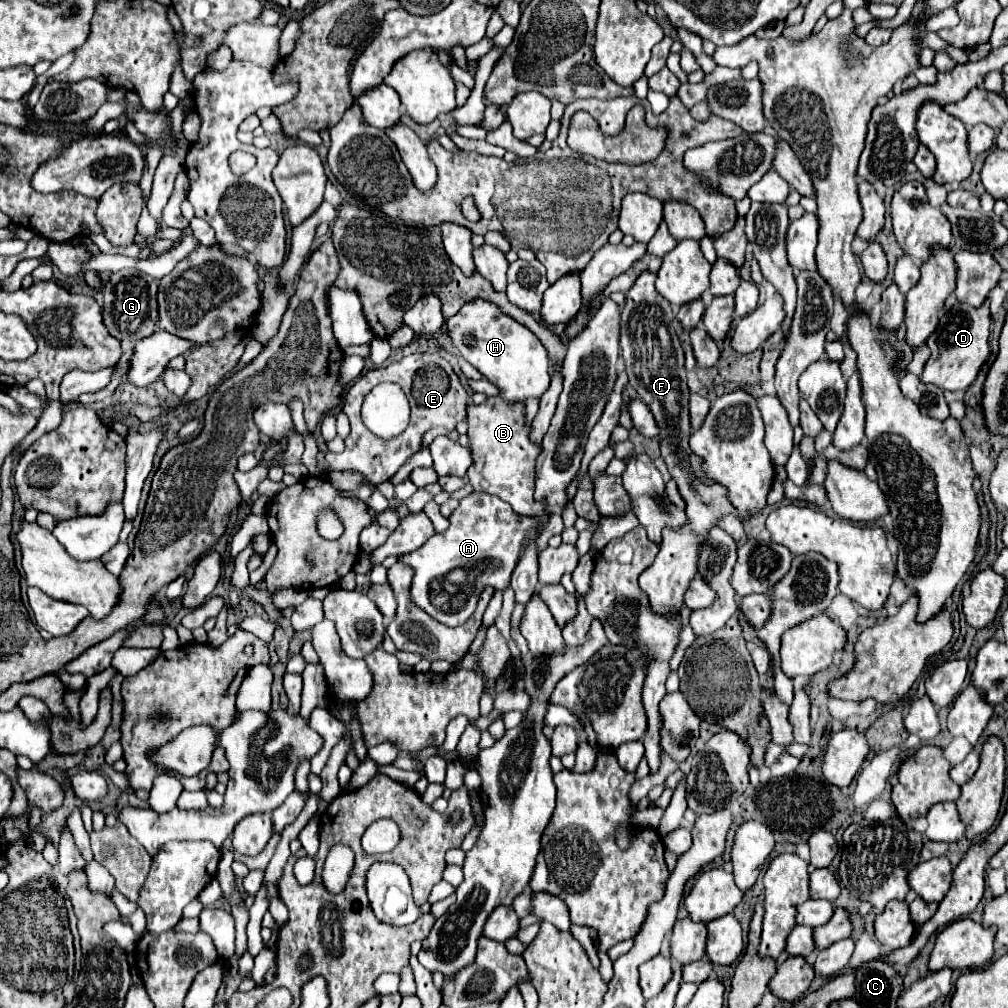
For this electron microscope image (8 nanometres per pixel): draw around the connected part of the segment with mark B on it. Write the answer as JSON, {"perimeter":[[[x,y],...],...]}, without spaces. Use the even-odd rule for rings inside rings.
{"perimeter":[[[489,396],[483,404],[467,404],[467,424],[469,424],[469,448],[473,464],[467,470],[469,484],[479,490],[501,498],[511,504],[515,514],[537,516],[539,504],[535,504],[535,456],[539,456],[539,446],[529,440],[529,426],[525,426],[525,408],[515,412],[507,408],[497,396]]]}

